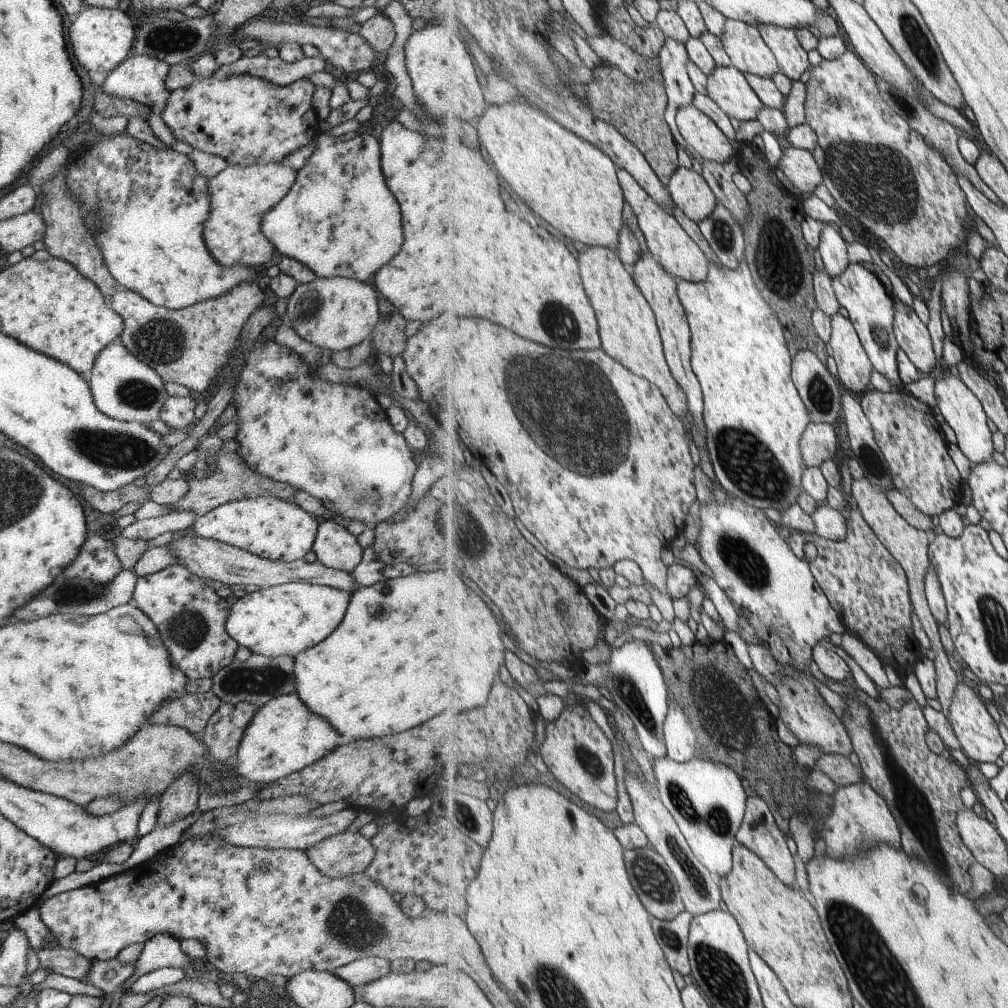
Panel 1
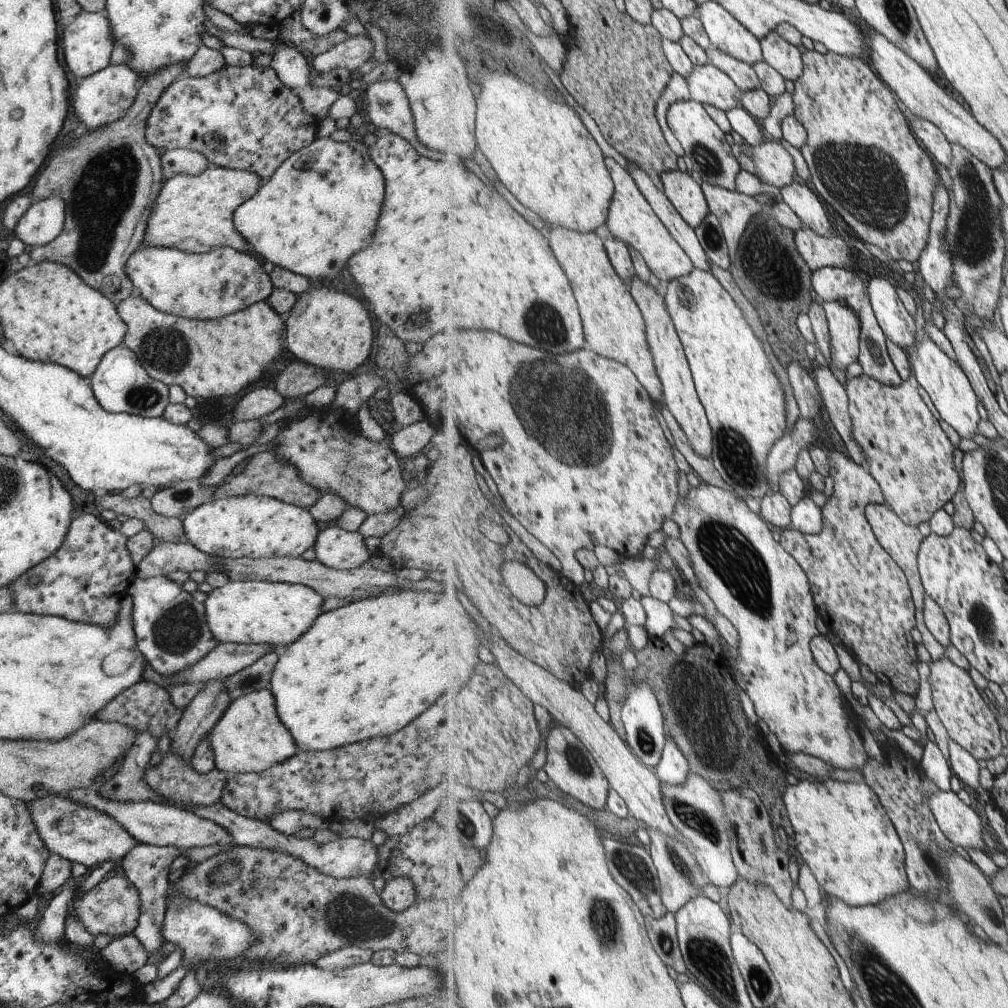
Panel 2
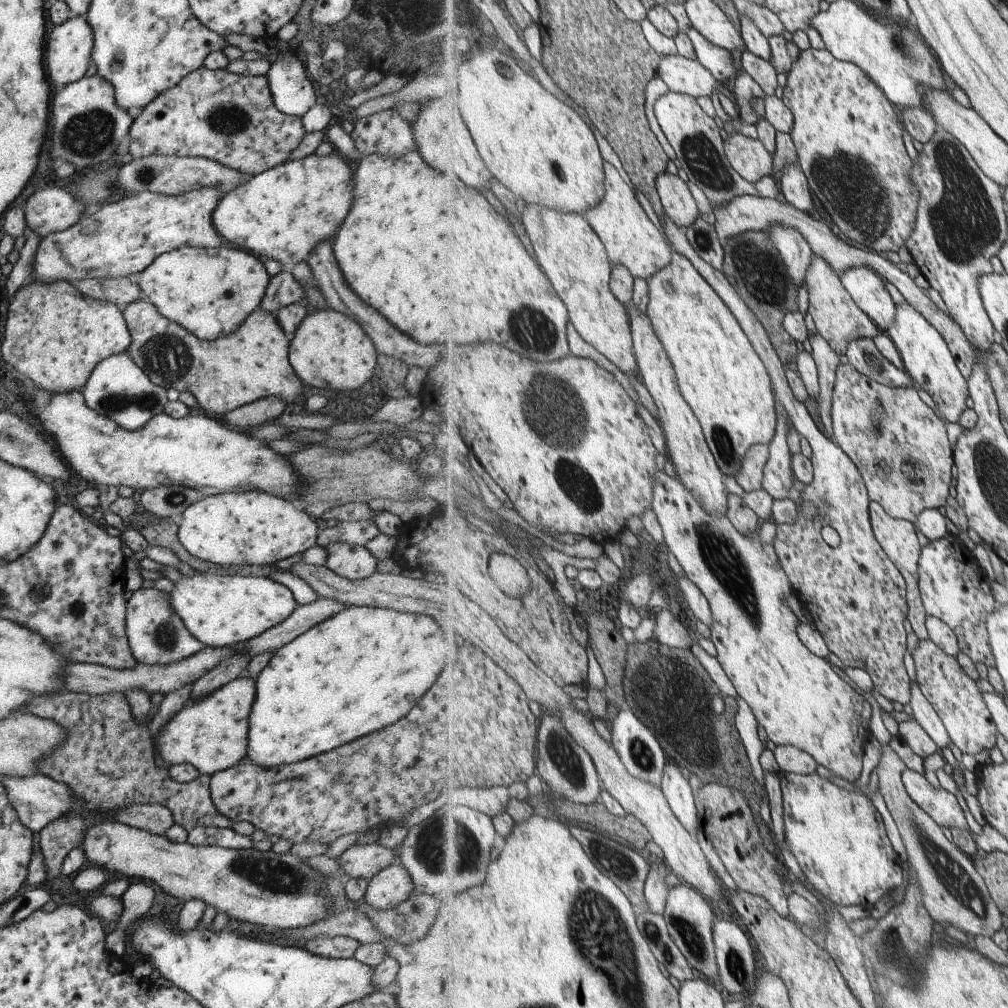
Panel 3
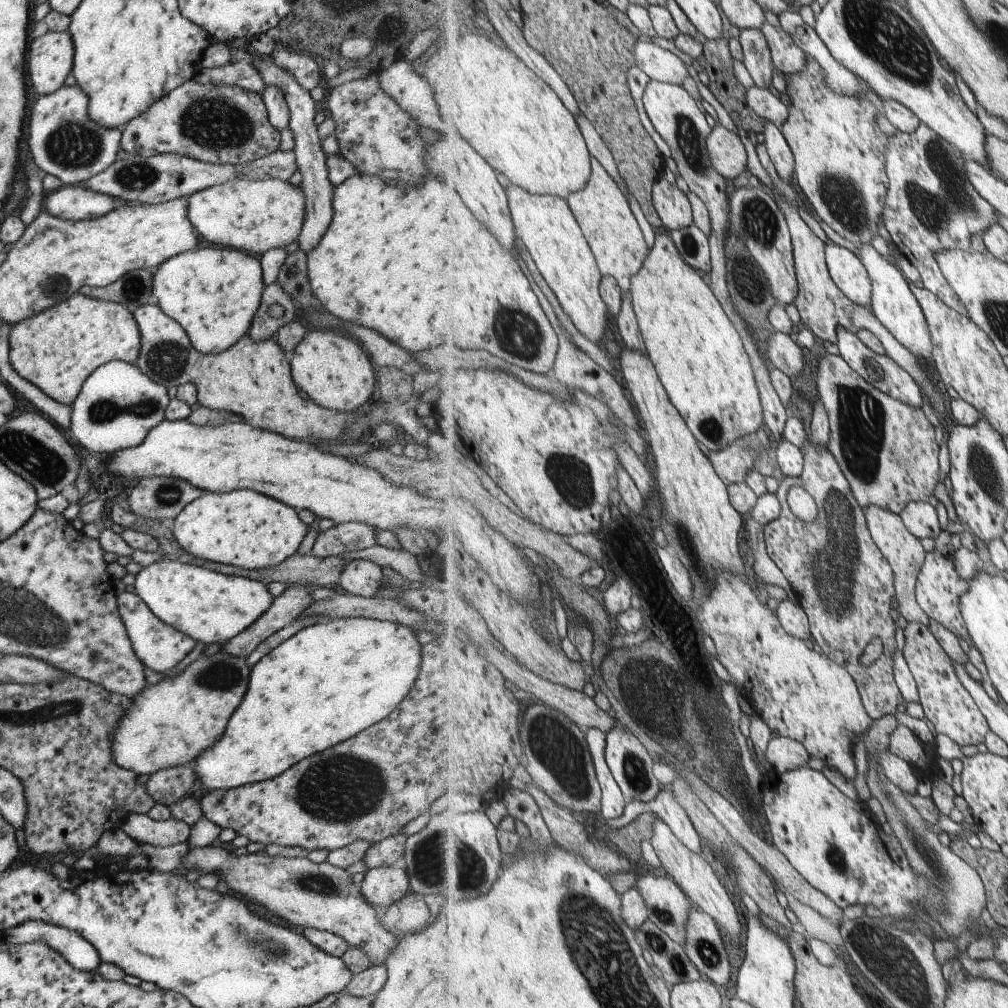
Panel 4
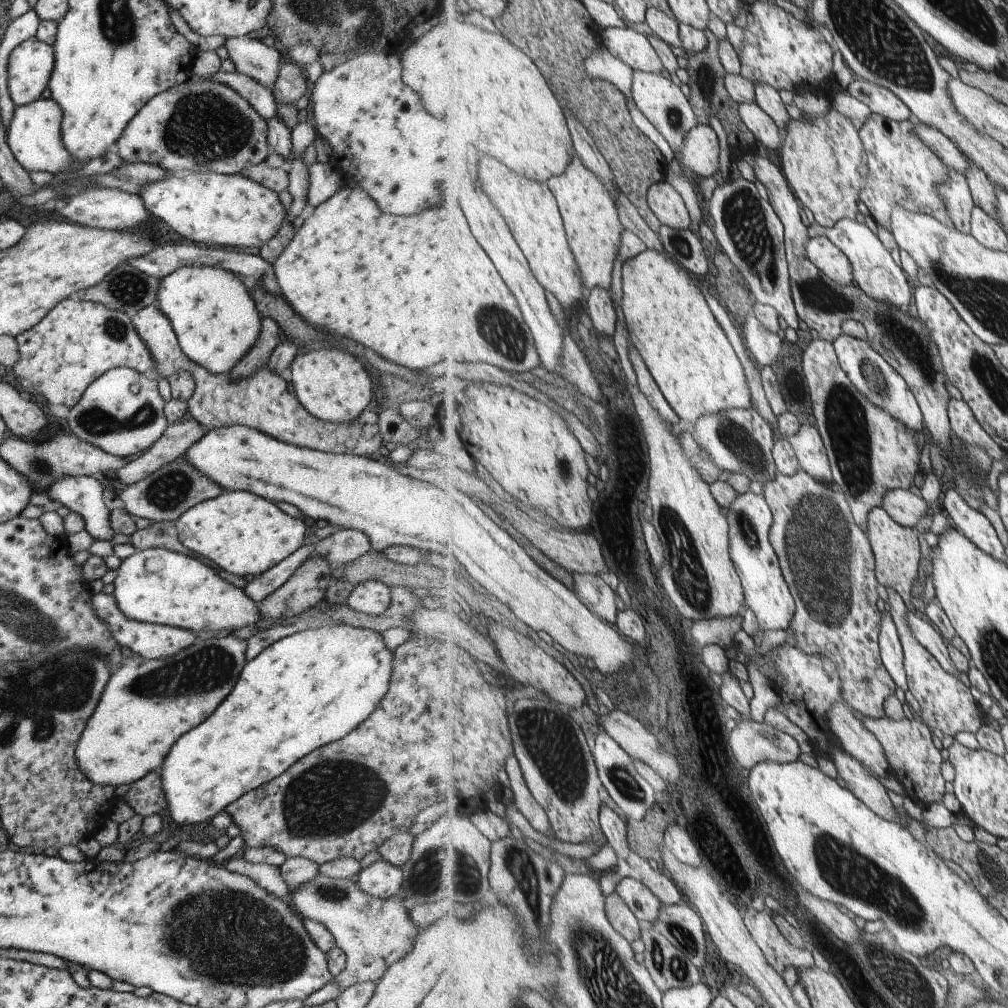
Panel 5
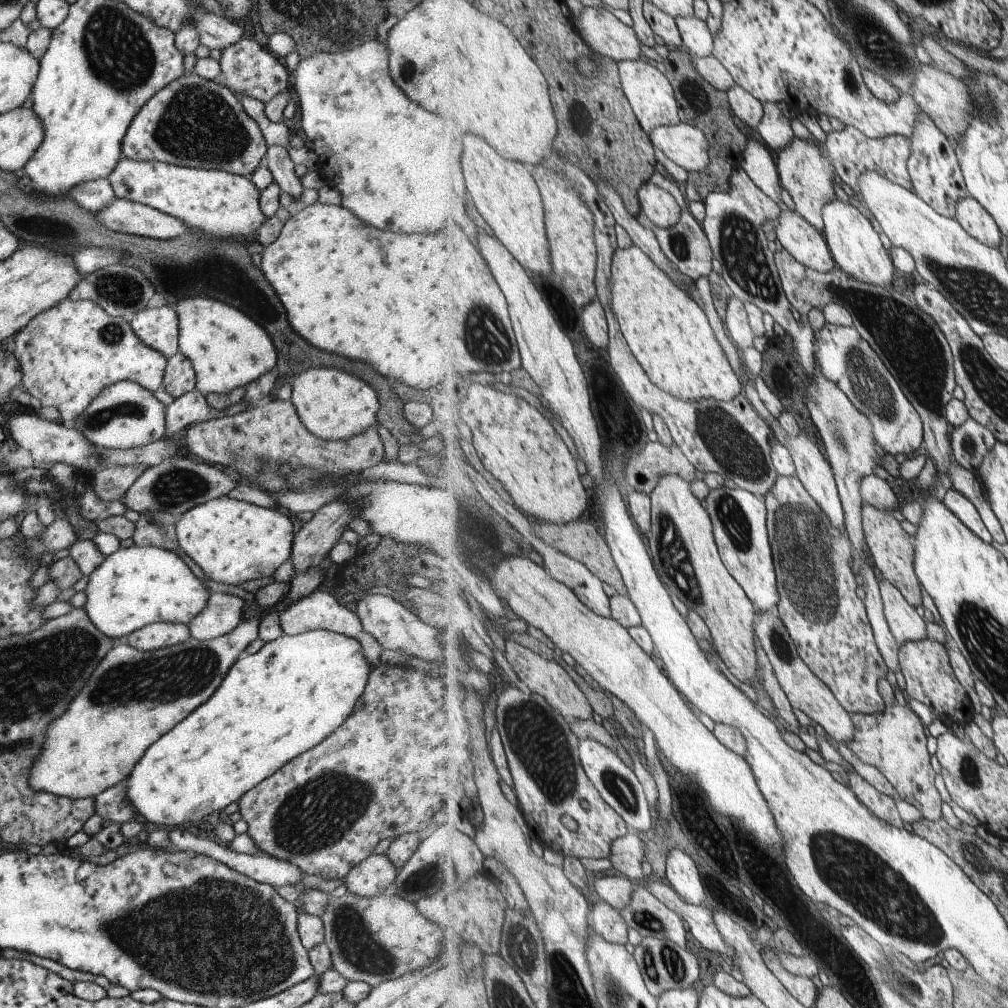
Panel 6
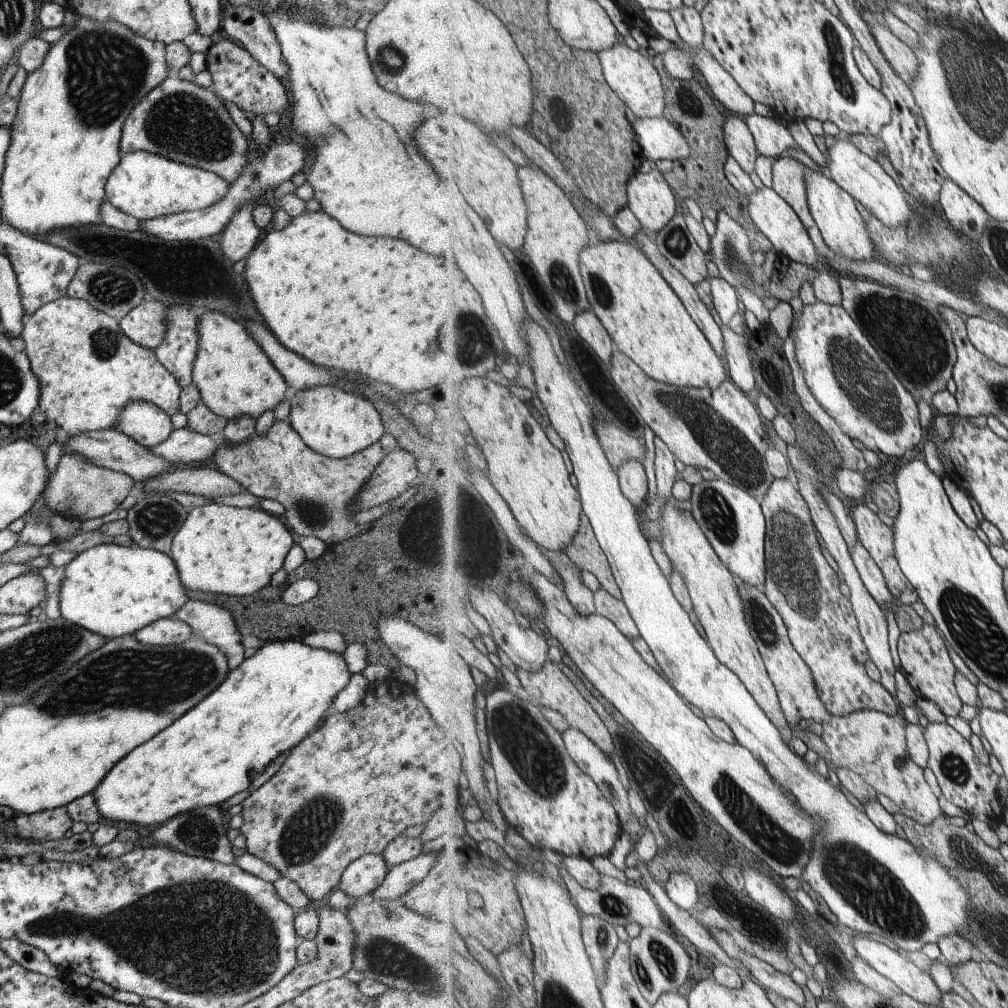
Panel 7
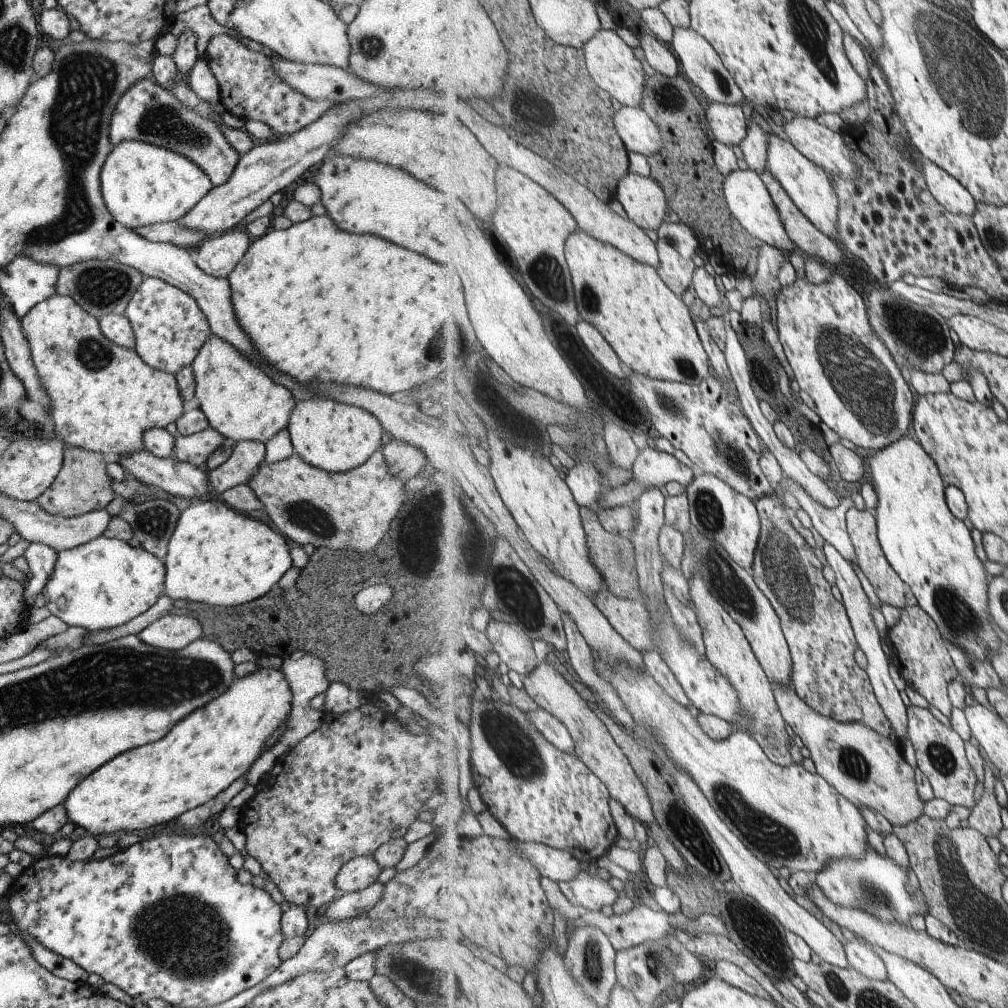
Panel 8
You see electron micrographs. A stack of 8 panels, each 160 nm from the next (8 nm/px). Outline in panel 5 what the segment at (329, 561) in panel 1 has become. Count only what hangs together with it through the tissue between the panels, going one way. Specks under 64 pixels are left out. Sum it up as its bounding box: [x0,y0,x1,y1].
[346,580,390,616]

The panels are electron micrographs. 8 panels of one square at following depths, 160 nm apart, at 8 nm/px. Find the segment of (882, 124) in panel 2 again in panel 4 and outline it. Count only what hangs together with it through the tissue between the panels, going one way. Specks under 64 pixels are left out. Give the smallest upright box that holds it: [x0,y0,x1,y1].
[782,55,890,244]

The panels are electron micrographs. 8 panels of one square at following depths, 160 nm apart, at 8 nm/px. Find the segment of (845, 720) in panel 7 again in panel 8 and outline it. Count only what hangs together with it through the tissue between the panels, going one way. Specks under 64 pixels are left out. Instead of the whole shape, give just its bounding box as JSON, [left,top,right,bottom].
[771,681,926,826]

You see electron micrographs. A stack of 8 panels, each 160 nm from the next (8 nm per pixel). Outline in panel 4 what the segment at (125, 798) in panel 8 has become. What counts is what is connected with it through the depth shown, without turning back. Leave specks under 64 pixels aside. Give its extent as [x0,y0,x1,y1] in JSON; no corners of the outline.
[119,617,421,846]

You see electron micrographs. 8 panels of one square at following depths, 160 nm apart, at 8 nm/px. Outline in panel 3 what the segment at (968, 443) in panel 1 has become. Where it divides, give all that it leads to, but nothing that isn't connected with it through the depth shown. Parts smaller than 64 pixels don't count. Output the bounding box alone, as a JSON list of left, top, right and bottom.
[887,302,970,424]

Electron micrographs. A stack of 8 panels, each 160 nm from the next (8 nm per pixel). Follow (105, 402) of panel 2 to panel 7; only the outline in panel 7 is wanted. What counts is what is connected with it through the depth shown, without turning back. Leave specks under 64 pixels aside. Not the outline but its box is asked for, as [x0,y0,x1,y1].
[112,401,172,449]

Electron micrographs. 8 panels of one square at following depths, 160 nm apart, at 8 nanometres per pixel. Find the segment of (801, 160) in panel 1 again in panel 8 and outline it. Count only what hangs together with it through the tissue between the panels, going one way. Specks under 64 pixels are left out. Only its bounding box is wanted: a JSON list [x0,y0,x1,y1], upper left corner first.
[614,105,663,156]

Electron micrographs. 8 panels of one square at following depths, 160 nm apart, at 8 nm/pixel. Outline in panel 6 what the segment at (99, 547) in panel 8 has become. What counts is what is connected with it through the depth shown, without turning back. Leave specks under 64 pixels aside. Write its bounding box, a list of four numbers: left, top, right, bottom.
[80,546,210,638]

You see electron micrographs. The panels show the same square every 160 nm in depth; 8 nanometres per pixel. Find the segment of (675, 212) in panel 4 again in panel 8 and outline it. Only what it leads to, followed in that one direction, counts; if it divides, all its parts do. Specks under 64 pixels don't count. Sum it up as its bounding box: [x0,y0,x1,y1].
[616,172,669,230]

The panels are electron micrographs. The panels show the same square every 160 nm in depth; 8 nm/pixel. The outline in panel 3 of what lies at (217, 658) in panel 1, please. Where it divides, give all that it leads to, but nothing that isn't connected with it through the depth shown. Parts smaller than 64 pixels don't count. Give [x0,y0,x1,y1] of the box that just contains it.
[125,588,203,665]

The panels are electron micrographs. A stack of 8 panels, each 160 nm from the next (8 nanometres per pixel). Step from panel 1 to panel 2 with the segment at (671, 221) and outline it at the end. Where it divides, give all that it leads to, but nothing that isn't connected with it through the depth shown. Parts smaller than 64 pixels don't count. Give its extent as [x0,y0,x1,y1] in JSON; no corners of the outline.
[605,157,696,285]

